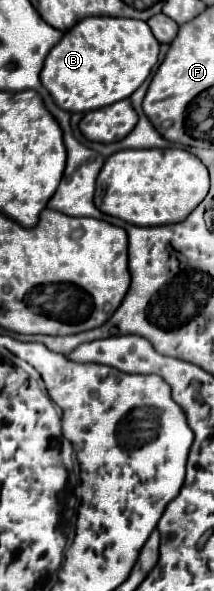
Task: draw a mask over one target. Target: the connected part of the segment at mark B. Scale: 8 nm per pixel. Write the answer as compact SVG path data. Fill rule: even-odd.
M87 16L79 20L73 28L69 28L61 42L53 46L53 50L45 58L45 66L41 70L41 82L51 92L55 104L67 112L91 112L123 98L129 98L151 74L151 68L157 64L159 42L153 36L151 28L143 20L131 18L113 18L113 16Z

